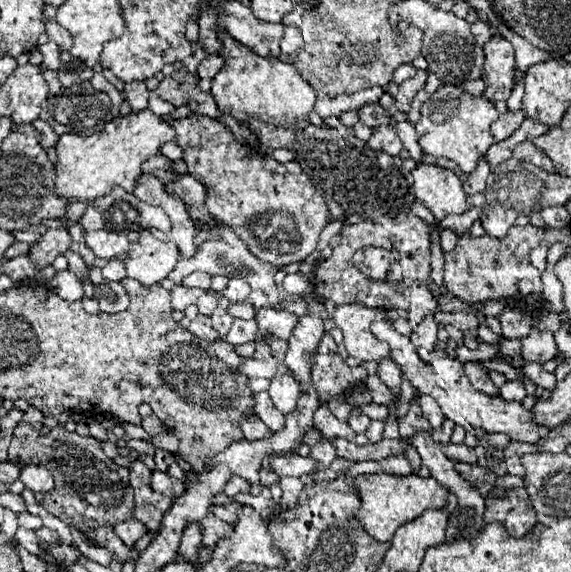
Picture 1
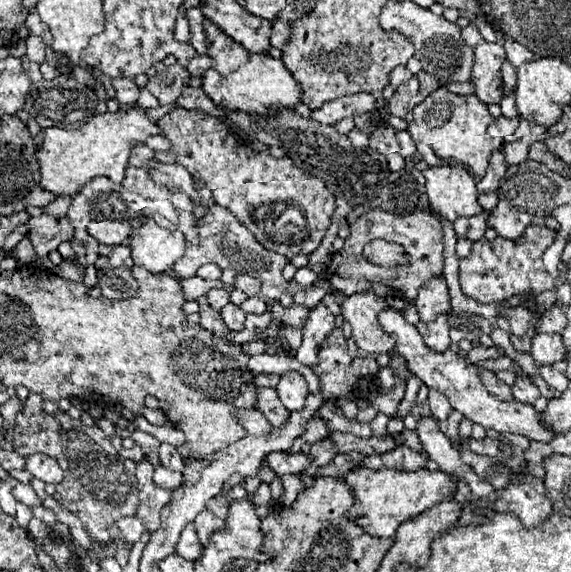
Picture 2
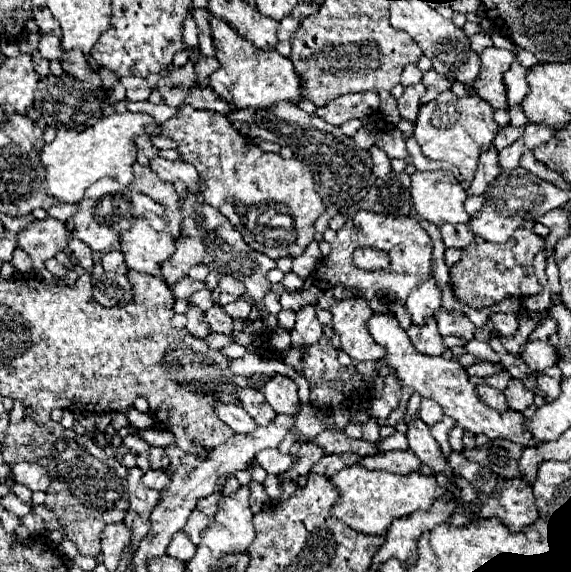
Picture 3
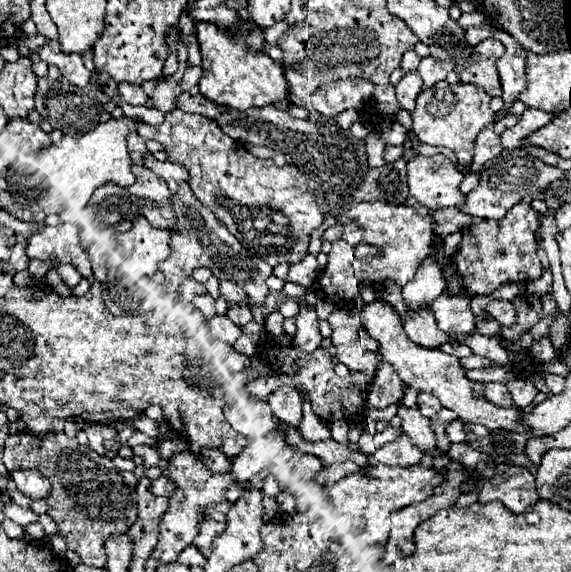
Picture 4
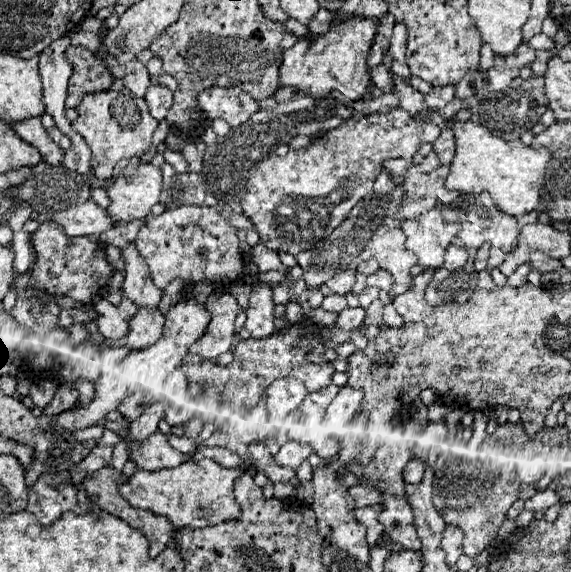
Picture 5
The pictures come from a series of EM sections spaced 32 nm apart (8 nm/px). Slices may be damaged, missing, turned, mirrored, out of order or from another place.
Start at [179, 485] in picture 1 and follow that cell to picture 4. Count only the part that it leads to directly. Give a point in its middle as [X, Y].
[162, 487]

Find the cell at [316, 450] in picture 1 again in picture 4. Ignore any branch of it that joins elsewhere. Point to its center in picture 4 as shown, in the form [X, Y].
[307, 468]

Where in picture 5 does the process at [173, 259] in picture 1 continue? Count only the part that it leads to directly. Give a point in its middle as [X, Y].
[427, 236]

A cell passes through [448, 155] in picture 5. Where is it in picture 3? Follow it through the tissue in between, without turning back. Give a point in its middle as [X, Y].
[145, 151]

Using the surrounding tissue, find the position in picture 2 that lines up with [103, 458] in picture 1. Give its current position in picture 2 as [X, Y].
[108, 449]

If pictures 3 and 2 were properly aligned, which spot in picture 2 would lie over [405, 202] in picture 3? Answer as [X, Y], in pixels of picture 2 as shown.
[418, 198]

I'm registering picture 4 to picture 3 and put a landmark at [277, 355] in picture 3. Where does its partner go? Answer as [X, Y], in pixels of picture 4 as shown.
[281, 363]

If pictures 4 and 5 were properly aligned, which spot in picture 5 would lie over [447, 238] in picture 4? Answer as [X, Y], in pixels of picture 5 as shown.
[121, 249]

